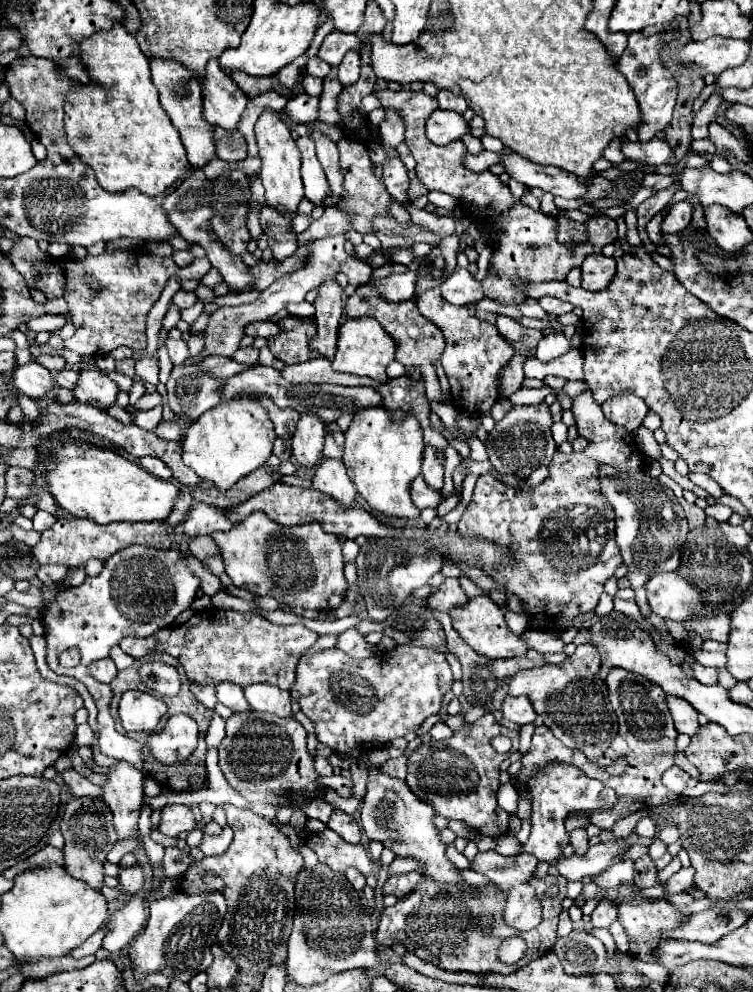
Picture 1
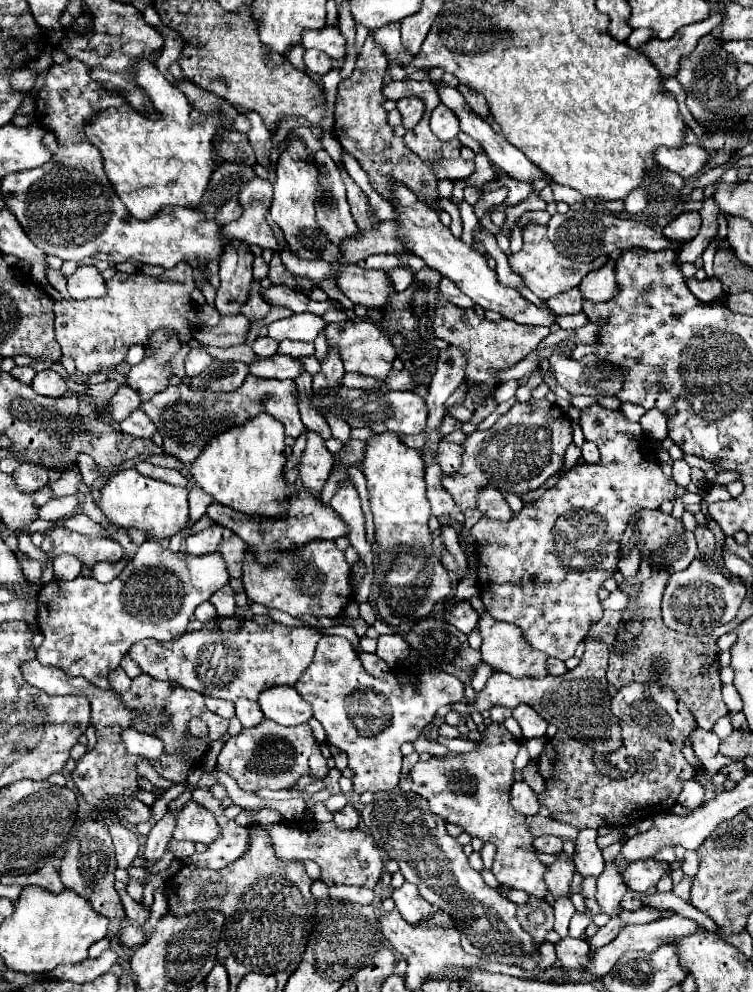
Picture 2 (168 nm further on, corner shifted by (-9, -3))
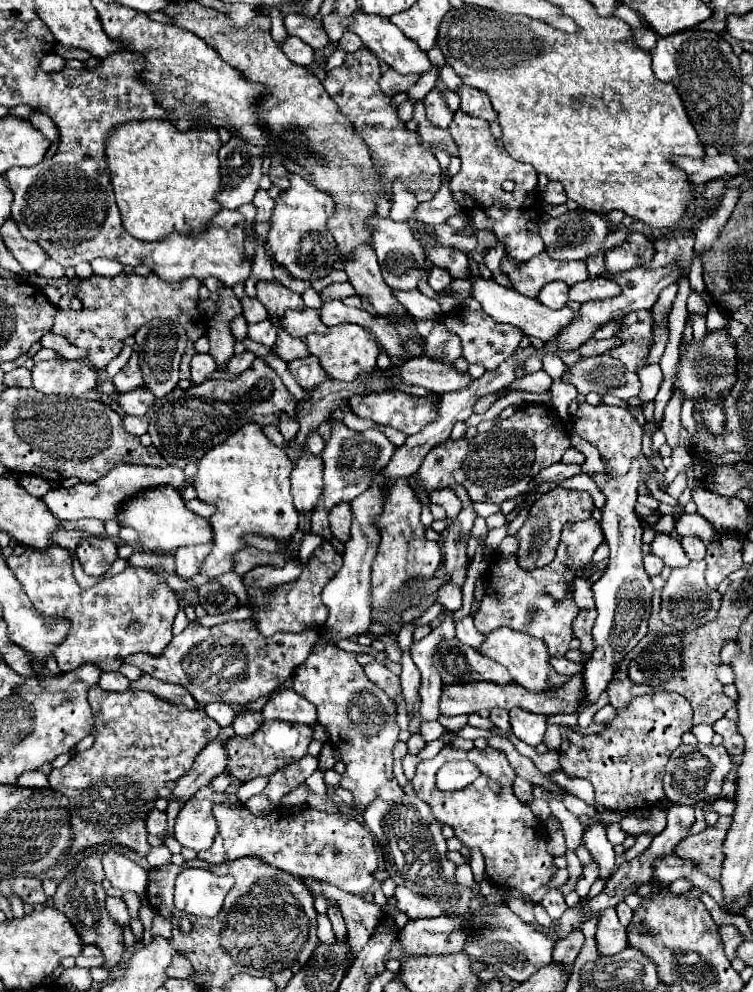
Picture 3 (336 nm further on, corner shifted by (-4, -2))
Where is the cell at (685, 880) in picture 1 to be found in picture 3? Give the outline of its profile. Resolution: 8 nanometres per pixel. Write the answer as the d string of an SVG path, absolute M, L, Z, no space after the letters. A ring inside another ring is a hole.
M581 929L571 931L565 939L559 939L559 941L555 943L553 961L555 961L555 963L563 963L563 965L567 965L567 967L571 969L575 957L577 957L579 951L581 951L581 945L583 945L583 943L585 943L583 931L581 931Z

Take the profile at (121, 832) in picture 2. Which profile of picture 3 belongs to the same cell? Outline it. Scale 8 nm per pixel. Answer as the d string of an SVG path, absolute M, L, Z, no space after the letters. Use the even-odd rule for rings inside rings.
M109 847L109 851L103 853L103 869L113 887L121 891L133 891L137 895L147 891L147 871L129 857L123 857L117 847Z

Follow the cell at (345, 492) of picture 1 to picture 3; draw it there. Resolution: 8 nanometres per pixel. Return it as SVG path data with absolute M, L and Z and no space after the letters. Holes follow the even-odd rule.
M337 503L329 513L329 523L331 523L333 535L345 543L349 539L349 531L351 531L351 505Z

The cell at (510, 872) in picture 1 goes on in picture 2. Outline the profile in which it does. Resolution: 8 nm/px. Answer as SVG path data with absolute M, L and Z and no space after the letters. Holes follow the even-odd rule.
M506 730L502 736L484 736L478 742L478 748L470 754L446 758L434 756L428 762L418 762L406 778L400 778L398 788L402 792L416 792L426 798L434 814L460 826L472 838L492 842L498 850L492 872L502 886L524 890L536 898L546 898L546 866L538 860L538 852L532 846L534 834L528 830L526 816L516 812L510 804L510 786L514 782L512 774L518 748L518 742Z

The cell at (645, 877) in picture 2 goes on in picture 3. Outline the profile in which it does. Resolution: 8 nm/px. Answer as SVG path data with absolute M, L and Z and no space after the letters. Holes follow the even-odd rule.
M663 855L663 857L657 857L653 861L653 873L655 873L655 881L659 883L671 883L679 877L687 877L691 875L695 869L695 865L691 865L691 861L685 861L685 859L679 859L675 855Z

